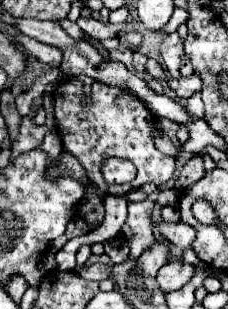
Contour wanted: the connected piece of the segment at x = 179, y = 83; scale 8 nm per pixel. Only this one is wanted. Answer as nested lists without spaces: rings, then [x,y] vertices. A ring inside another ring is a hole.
[[[199,76],[169,78],[169,88],[177,94],[177,98],[191,98],[193,94],[201,92],[201,78]]]

